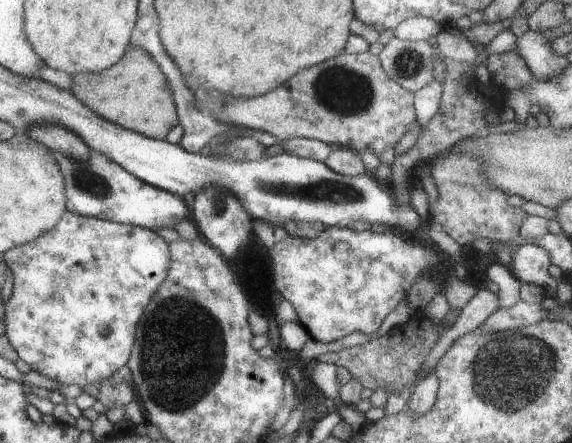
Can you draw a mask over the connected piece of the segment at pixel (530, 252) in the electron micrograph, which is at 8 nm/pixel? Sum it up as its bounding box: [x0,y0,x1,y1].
[508,243,556,288]

